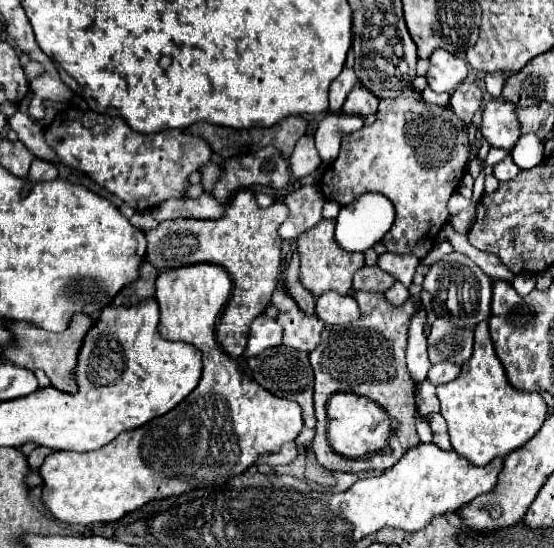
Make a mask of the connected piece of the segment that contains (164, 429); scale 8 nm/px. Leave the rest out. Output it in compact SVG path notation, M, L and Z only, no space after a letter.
M210 263L168 269L158 275L158 331L164 339L184 341L200 349L204 363L202 379L172 411L148 421L144 427L120 433L102 449L84 453L56 451L46 457L42 465L42 499L56 519L78 525L118 521L148 501L224 485L260 457L280 451L286 441L298 437L302 429L300 405L274 397L248 379L216 341L214 327L230 291L232 281L228 273Z

